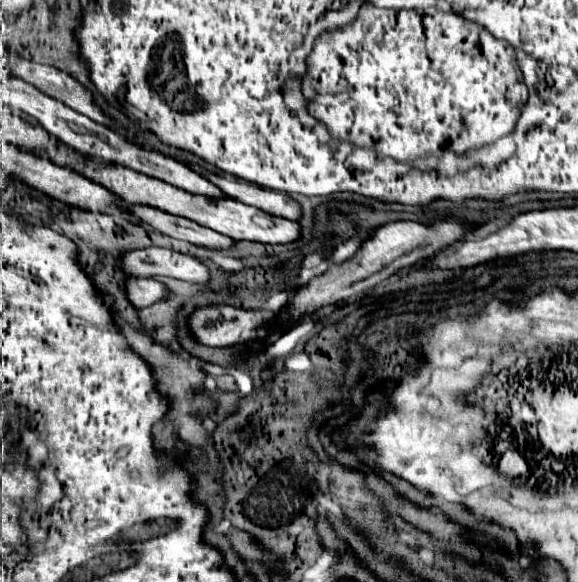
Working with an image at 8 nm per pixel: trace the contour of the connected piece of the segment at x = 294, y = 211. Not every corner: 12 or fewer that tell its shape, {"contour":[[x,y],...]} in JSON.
{"contour":[[192,166],[222,192],[268,214],[300,220],[290,194],[266,190],[234,176],[214,176]]}

